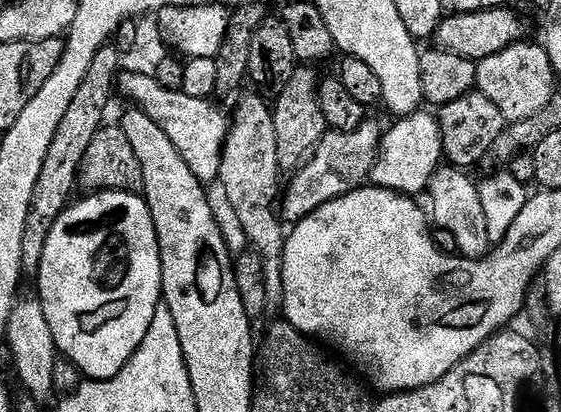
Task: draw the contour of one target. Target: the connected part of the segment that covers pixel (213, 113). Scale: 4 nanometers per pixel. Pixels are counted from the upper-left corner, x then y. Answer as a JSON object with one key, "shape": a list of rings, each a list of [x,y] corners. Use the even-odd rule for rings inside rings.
{"shape":[[[127,73],[119,76],[119,92],[126,96],[142,112],[147,113],[153,122],[161,127],[163,134],[171,138],[175,150],[183,154],[183,162],[191,166],[191,174],[199,178],[201,183],[209,186],[221,174],[221,151],[229,133],[230,117],[225,116],[209,100],[191,98],[185,92],[167,90],[161,86],[155,76],[147,74]]]}

